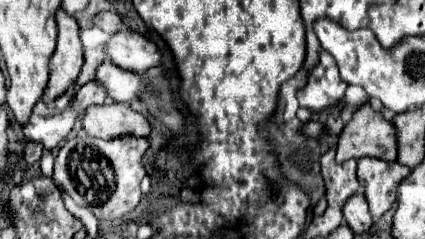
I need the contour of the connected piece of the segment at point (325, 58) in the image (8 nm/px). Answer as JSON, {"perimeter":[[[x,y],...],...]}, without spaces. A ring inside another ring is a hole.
{"perimeter":[[[320,50],[316,66],[310,70],[306,86],[296,92],[296,98],[300,106],[310,108],[312,112],[320,112],[326,106],[338,104],[344,96],[346,86],[348,84],[342,80],[332,56]]]}

